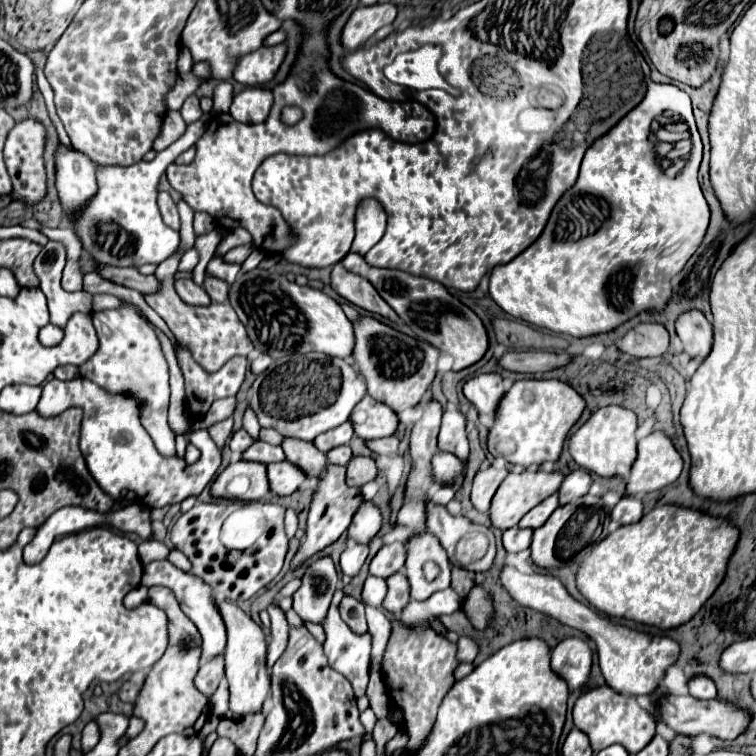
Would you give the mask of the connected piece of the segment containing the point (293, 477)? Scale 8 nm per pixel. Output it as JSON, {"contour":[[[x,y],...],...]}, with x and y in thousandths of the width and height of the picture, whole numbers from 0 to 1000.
{"contour":[[[376,607],[354,615],[354,634],[357,634],[357,649],[362,655],[384,655],[405,634],[405,626]]]}

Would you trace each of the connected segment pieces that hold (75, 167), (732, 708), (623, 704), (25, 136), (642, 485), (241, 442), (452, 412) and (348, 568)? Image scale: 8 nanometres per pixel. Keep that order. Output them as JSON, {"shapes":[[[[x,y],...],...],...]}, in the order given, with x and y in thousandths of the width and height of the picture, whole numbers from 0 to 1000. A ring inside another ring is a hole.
{"shapes":[[[[82,189],[74,194],[71,218],[74,218],[77,261],[87,279],[87,287],[95,290],[111,271],[111,263],[127,255],[127,237],[124,237],[127,218],[108,200],[101,200],[98,194]]],[[[876,919],[876,922],[870,922],[870,943],[868,943],[868,951],[876,954],[876,956],[881,956],[886,964],[892,964],[899,972],[918,975],[918,972],[926,972],[926,970],[937,970],[937,972],[944,972],[950,978],[968,980],[968,978],[974,978],[989,962],[992,946],[987,940],[976,938],[974,933],[960,930],[955,925],[923,927],[923,925],[915,925],[913,919],[905,919],[905,922]]],[[[788,909],[772,917],[762,933],[759,933],[759,956],[767,967],[772,967],[780,975],[780,985],[786,996],[817,983],[828,988],[831,996],[844,996],[849,988],[854,988],[862,980],[862,972],[868,970],[868,954],[862,943],[849,938],[839,922],[815,917],[807,909]]],[[[32,157],[32,160],[21,163],[21,168],[11,176],[8,194],[5,194],[8,221],[16,234],[16,245],[19,245],[19,253],[13,255],[16,263],[32,266],[32,269],[48,269],[58,261],[61,229],[58,229],[56,202],[58,202],[58,168],[56,168],[56,163],[50,163],[45,157]]],[[[868,570],[844,583],[844,604],[828,634],[828,657],[849,657],[892,639],[902,623],[902,604],[889,583]]],[[[323,567],[312,570],[312,573],[307,575],[307,581],[304,581],[304,594],[307,594],[307,599],[310,599],[310,607],[317,607],[317,602],[320,602],[333,586],[336,586],[336,581],[333,581]]],[[[593,541],[585,549],[585,562],[579,573],[579,591],[585,597],[598,597],[611,607],[619,604],[619,581],[616,581],[616,554],[606,541]]],[[[476,721],[458,724],[458,729],[450,737],[452,758],[460,761],[460,763],[471,763],[479,745],[481,745],[481,739],[484,739],[484,734],[487,734],[487,724],[476,724]]]]}

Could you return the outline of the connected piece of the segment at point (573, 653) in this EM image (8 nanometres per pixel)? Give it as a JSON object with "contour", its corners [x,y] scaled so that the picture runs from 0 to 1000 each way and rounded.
{"contour":[[[751,843],[730,858],[730,888],[751,903],[754,911],[767,911],[783,885],[783,861],[772,845]]]}

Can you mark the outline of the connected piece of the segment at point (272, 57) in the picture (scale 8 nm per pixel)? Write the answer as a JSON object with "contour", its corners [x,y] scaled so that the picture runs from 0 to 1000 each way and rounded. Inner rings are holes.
{"contour":[[[362,60],[362,62],[344,62],[336,70],[323,73],[323,78],[317,78],[317,83],[310,91],[311,107],[329,114],[357,107],[368,94],[376,70],[378,70],[376,60]]]}

